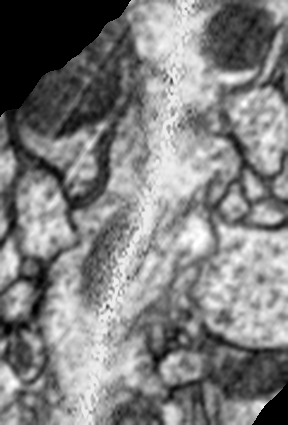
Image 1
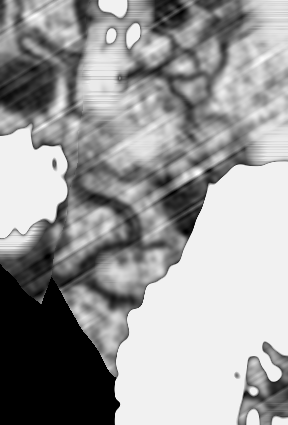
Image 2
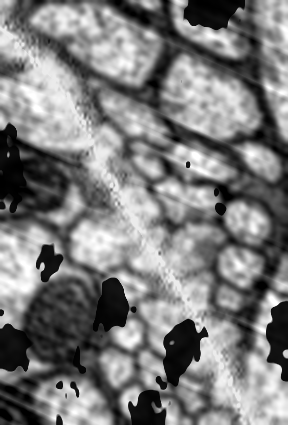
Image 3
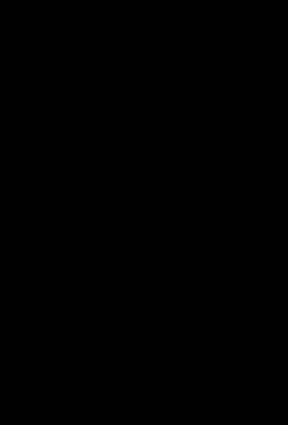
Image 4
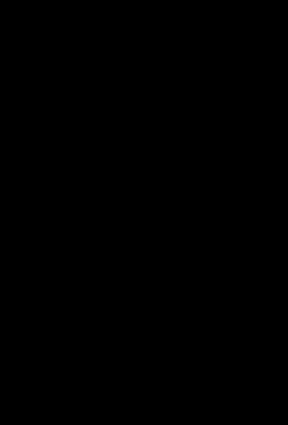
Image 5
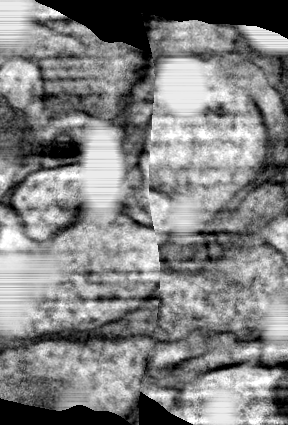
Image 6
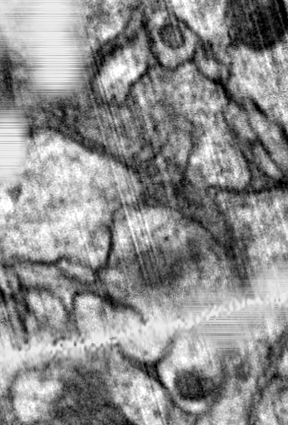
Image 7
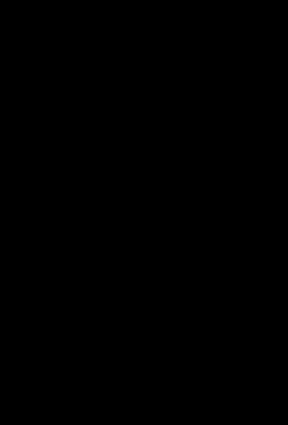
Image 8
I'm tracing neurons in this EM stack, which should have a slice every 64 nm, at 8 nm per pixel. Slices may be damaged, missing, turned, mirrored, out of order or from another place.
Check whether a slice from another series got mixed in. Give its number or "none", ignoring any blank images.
3

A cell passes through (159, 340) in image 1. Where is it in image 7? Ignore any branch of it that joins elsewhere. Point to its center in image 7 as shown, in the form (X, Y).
(115, 128)

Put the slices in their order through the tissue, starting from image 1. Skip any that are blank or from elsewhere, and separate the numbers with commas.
1, 2, 6, 7

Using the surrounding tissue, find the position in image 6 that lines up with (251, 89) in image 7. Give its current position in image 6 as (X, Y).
(241, 367)

